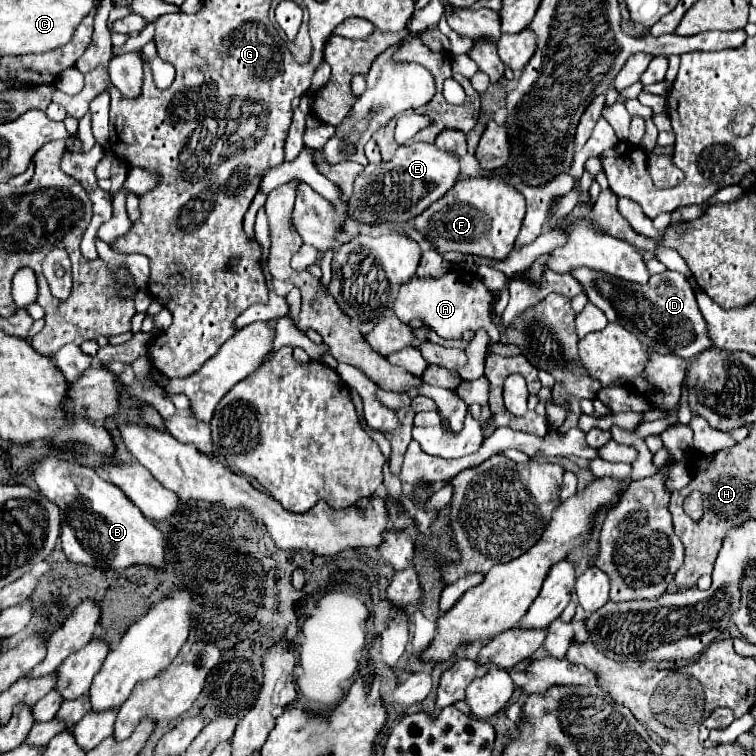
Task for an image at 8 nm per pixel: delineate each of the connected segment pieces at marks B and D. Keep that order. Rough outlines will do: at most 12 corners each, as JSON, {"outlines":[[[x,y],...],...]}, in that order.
{"outlines":[[[46,457],[38,489],[62,549],[98,569],[162,571],[166,537],[94,469]],[[576,269],[610,323],[690,359],[712,345],[682,273]]]}

